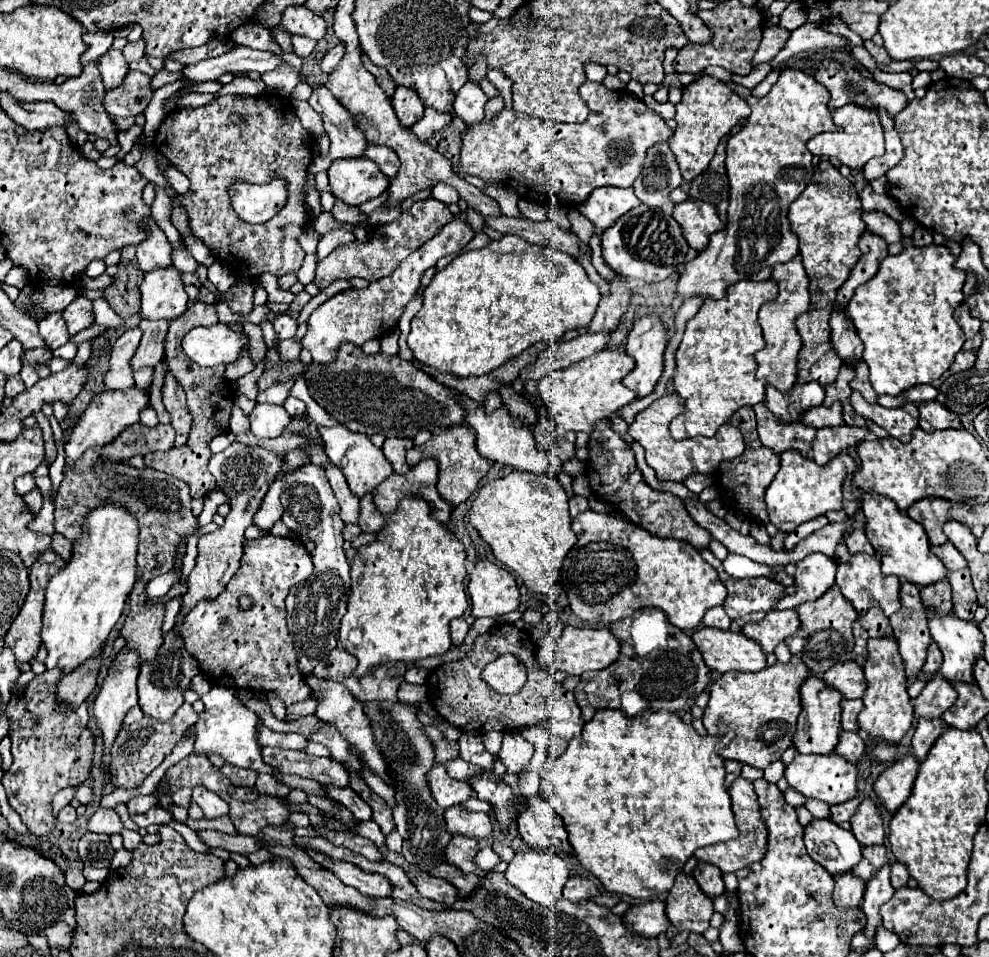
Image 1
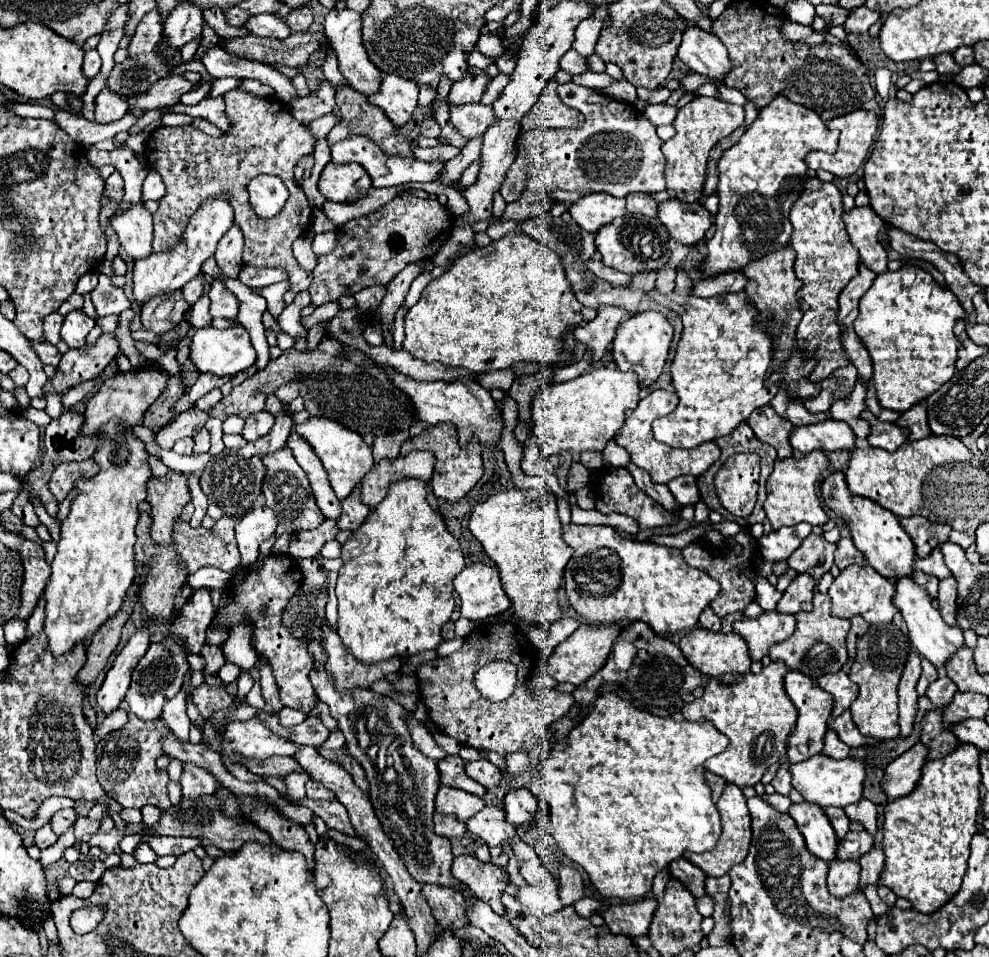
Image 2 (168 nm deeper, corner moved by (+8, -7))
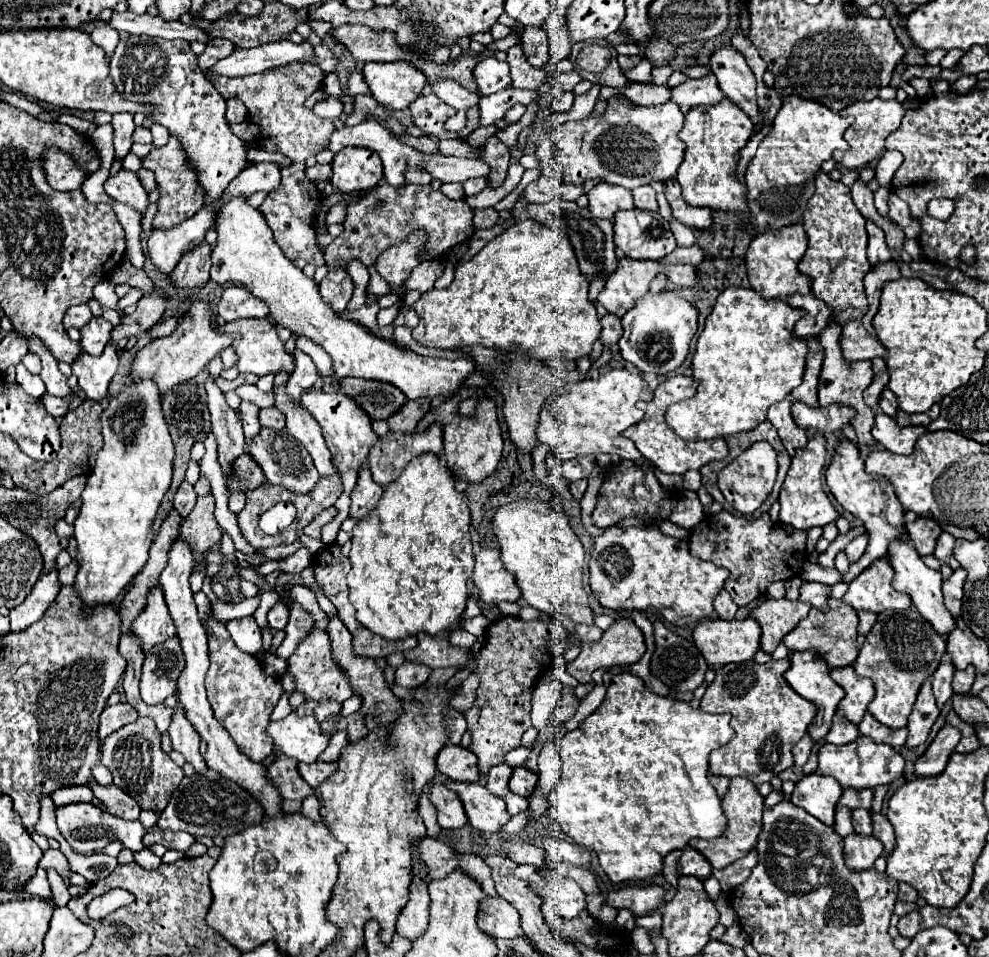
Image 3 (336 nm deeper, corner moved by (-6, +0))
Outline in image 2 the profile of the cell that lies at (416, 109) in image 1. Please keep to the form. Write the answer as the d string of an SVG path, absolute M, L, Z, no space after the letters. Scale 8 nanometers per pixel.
M384 75L380 91L372 93L368 101L380 107L396 127L402 127L412 119L412 113L416 109L418 85L398 75Z

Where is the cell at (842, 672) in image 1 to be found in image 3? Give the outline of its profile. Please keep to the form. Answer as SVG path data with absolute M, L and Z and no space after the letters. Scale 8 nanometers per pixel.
M852 666L846 668L834 668L830 672L832 680L836 684L840 684L846 692L846 698L842 700L842 704L838 704L838 710L852 720L854 724L860 722L860 718L864 716L870 700L874 698L874 684L868 678L860 678Z

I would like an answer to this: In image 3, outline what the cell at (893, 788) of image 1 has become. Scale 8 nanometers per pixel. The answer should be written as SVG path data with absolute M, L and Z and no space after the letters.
M946 724L936 734L936 738L926 748L926 752L916 760L916 764L914 764L914 776L916 778L928 778L928 776L940 774L946 768L948 758L954 752L954 748L956 748L958 742L960 742L958 728Z

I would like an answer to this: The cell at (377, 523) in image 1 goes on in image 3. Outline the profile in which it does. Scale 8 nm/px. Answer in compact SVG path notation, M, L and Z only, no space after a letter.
M364 466L360 470L360 476L358 476L358 484L356 488L352 490L352 506L350 506L350 516L354 520L362 520L370 514L370 510L376 508L378 500L382 498L384 494L384 488L378 486L372 476L370 476L370 470Z

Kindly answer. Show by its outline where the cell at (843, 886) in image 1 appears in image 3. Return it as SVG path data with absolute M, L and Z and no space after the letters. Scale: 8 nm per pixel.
M850 834L844 838L844 860L850 870L870 870L876 858L882 854L882 844L872 836Z

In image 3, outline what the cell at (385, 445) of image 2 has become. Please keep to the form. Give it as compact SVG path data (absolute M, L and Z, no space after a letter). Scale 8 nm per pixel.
M414 400L408 402L400 412L396 412L394 416L388 418L388 426L390 432L402 432L402 434L412 434L416 424L420 422L420 418L430 410L430 402L428 400Z

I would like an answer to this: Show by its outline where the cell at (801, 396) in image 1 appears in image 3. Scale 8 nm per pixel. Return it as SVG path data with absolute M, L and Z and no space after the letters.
M794 294L786 300L790 306L806 310L806 316L800 320L798 330L796 330L796 338L800 340L808 340L810 336L820 336L824 328L828 328L830 318L832 318L832 310L818 298L814 298L812 294L802 296L802 294Z

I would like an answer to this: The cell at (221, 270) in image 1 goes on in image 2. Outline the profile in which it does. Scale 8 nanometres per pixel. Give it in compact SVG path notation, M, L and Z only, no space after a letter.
M214 279L210 291L210 315L212 317L224 317L228 321L236 321L238 317L238 309L240 309L240 301L236 299L236 295L232 295L224 283L220 279Z

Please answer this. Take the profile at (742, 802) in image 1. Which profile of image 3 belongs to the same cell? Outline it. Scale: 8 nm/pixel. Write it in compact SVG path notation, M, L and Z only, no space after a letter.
M734 778L730 782L726 796L722 798L722 808L724 808L726 818L728 818L728 826L726 826L724 834L720 838L714 838L714 840L700 840L700 838L690 840L690 846L696 848L700 854L704 854L706 860L712 864L712 868L726 868L728 864L746 856L746 852L750 852L750 848L754 848L758 834L760 834L760 828L762 828L764 796L756 790L754 784L750 784L750 780Z

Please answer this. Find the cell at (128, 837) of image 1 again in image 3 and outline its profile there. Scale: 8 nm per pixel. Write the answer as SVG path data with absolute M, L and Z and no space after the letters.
M101 763L92 768L92 774L96 782L101 785L108 785L113 781L112 773Z

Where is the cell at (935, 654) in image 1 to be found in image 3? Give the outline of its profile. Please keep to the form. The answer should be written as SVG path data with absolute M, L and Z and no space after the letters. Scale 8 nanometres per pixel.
M940 664L938 670L934 672L932 690L934 690L938 706L944 706L946 700L950 696L954 696L954 690L952 690L952 684L950 684L952 682L952 674L954 674L954 666L952 664Z

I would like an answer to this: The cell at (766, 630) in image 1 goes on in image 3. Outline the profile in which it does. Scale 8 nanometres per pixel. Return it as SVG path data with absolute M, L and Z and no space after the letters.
M786 598L782 600L764 600L758 608L750 612L750 616L760 624L762 638L760 648L768 654L774 652L774 648L782 642L782 638L796 628L800 620L804 620L810 612L810 604L806 602L790 602Z

